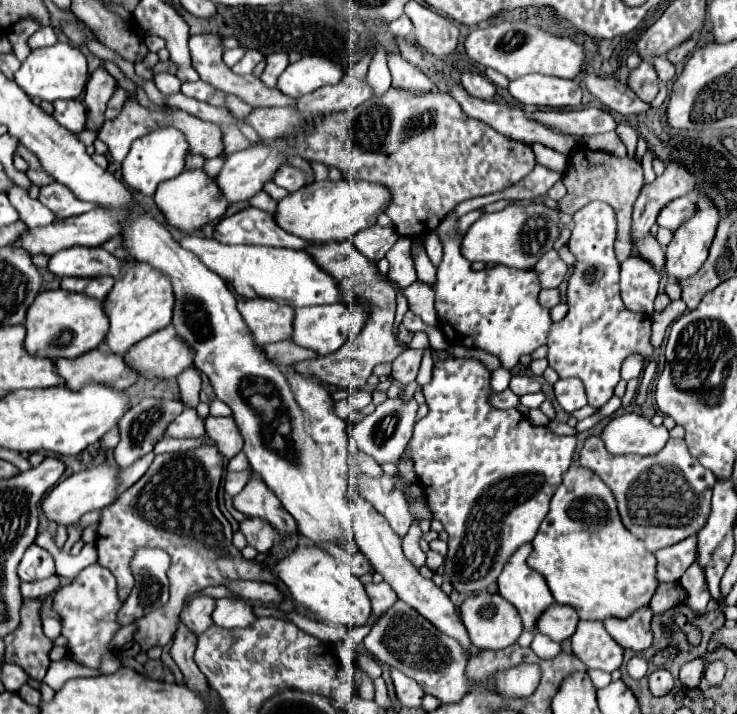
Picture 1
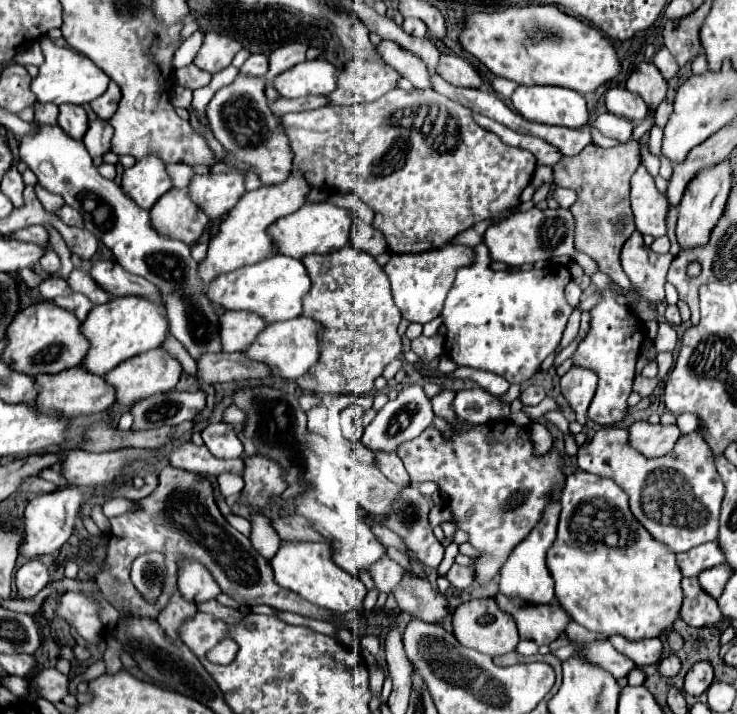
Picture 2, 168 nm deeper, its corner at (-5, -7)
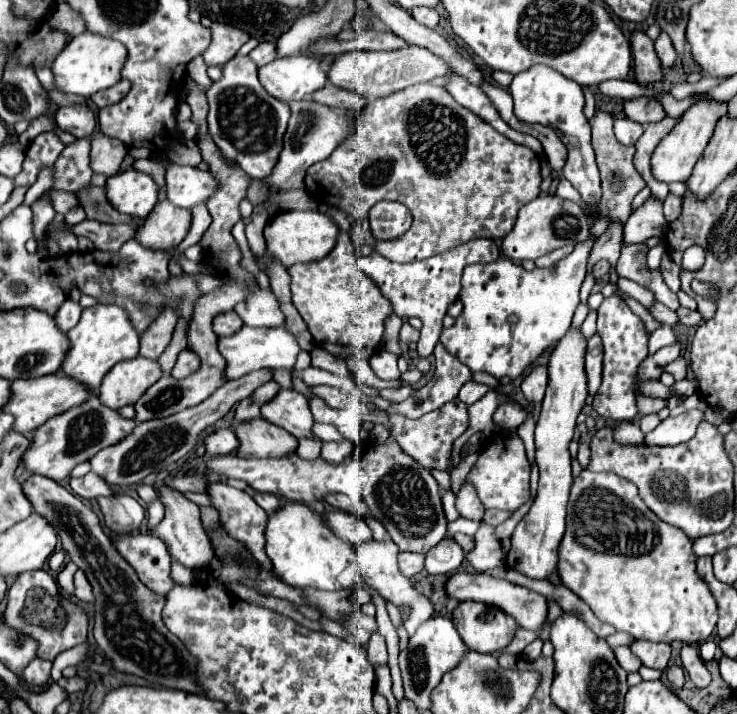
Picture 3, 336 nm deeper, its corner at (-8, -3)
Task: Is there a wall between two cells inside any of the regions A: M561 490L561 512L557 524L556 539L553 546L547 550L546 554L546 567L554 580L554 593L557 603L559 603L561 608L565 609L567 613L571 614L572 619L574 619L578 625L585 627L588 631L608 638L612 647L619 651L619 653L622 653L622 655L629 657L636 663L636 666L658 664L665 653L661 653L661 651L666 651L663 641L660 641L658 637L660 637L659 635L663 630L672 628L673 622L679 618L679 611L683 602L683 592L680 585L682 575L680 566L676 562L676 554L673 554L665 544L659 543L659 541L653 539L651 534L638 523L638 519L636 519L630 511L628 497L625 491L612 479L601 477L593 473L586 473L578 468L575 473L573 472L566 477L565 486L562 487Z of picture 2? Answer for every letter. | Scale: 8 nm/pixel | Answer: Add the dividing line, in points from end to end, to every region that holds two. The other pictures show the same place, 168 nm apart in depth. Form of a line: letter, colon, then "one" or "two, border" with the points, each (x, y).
A: two, border (607, 637), (612, 634), (620, 634), (633, 641), (643, 637), (657, 637)

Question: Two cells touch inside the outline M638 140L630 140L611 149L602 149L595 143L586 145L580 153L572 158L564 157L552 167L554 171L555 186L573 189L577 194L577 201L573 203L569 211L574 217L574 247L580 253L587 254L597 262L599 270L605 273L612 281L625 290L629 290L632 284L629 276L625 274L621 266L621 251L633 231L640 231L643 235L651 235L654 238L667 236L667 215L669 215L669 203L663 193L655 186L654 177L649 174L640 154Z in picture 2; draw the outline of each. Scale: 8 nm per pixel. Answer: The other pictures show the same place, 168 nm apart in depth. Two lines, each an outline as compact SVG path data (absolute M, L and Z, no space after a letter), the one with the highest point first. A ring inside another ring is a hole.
M630 140L611 149L602 149L595 143L586 145L580 153L572 158L564 157L552 167L554 171L555 186L573 189L577 194L577 201L573 203L569 211L574 217L574 247L580 253L587 254L597 262L599 270L605 273L612 281L625 290L629 290L632 284L629 276L625 274L621 266L621 251L623 244L636 230L633 211L630 205L630 179L637 166L642 162L638 140Z
M640 162L630 179L630 205L636 231L657 238L667 236L669 203L655 186L653 178Z

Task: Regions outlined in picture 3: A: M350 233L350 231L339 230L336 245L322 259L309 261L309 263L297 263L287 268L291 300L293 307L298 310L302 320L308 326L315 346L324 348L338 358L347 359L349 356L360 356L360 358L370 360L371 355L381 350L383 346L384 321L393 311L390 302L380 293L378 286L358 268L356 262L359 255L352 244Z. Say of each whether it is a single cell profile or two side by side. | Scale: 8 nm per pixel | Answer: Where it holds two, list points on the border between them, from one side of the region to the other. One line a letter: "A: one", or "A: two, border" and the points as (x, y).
A: one

